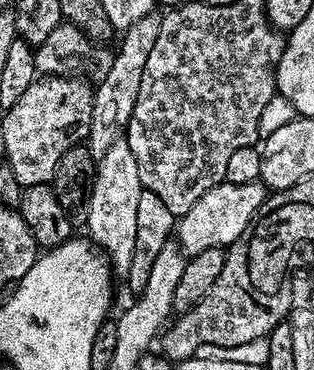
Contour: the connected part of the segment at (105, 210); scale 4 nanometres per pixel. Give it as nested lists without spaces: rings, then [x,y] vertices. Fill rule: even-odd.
[[[119,140],[97,159],[94,186],[90,189],[90,200],[84,211],[85,233],[110,263],[115,275],[129,275],[132,268],[132,251],[136,248],[136,211],[142,191],[136,156],[132,156],[126,141]]]

